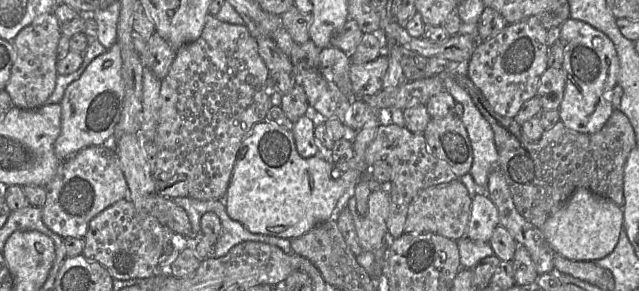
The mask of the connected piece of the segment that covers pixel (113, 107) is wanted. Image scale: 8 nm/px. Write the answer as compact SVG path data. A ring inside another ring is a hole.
M116 42L104 54L91 61L78 80L70 83L60 102L61 133L54 144L54 152L65 161L90 146L108 145L119 122L124 100L122 57Z

